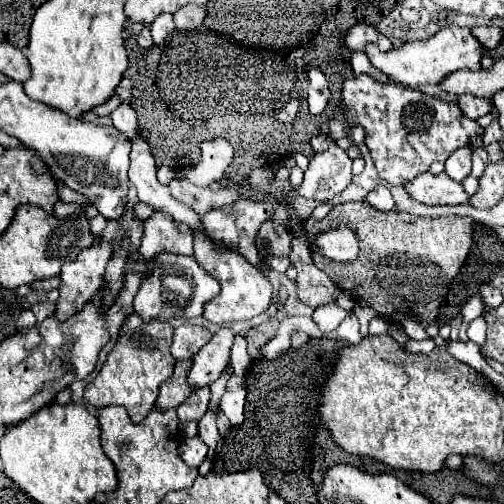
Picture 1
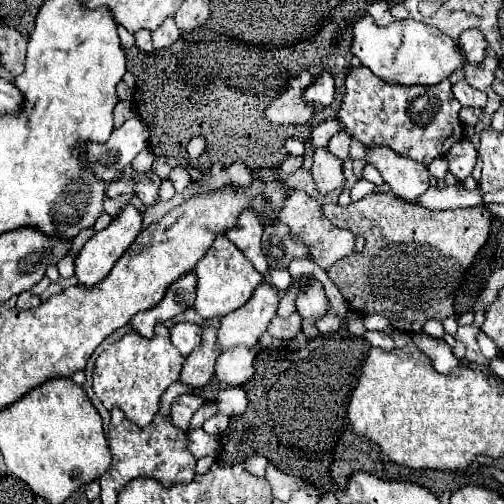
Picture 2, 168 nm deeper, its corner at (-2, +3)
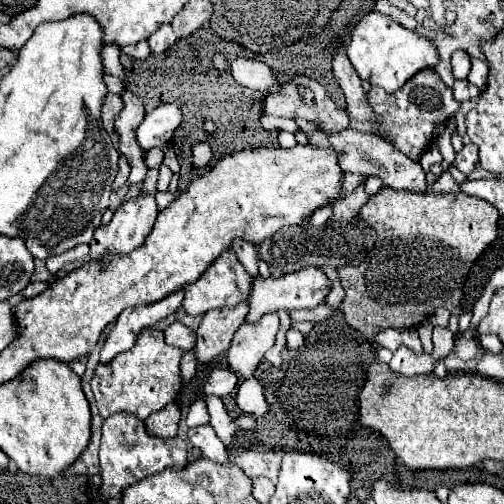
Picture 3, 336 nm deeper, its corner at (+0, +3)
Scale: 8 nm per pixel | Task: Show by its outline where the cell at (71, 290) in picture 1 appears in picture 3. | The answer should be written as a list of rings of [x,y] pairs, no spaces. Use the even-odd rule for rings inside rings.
[[[150,168],[148,174],[146,174],[146,180],[144,180],[144,188],[142,188],[146,192],[146,196],[138,196],[138,198],[122,202],[118,206],[118,210],[114,212],[112,220],[106,226],[96,228],[96,232],[92,236],[92,242],[90,242],[90,262],[102,262],[110,254],[116,254],[116,256],[130,254],[134,248],[138,248],[146,240],[146,236],[152,232],[154,220],[158,216],[158,208],[156,208],[156,202],[154,202],[156,180],[158,180],[158,168]],[[102,242],[106,242],[106,246]]]

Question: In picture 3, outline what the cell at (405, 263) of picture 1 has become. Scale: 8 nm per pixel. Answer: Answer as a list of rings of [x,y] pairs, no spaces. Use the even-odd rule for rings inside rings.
[[[384,186],[358,212],[378,234],[374,250],[362,264],[338,268],[346,290],[340,304],[346,322],[370,340],[384,328],[416,328],[436,308],[466,314],[466,304],[460,304],[462,286],[474,260],[496,238],[498,216],[494,206],[474,196],[410,194]]]

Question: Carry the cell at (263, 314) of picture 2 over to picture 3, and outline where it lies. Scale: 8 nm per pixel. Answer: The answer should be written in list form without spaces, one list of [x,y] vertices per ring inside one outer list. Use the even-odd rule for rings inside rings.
[[[302,268],[292,274],[284,274],[280,278],[254,278],[252,292],[248,296],[250,302],[250,312],[246,316],[246,322],[256,324],[266,312],[278,312],[278,310],[304,310],[304,308],[314,308],[324,302],[328,294],[328,278],[320,272],[320,268]]]

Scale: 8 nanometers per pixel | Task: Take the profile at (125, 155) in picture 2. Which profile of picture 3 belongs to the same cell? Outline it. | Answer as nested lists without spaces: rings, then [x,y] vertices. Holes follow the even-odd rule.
[[[162,104],[154,112],[146,114],[140,126],[134,130],[134,138],[142,150],[166,146],[174,130],[182,122],[182,112],[176,104]]]

